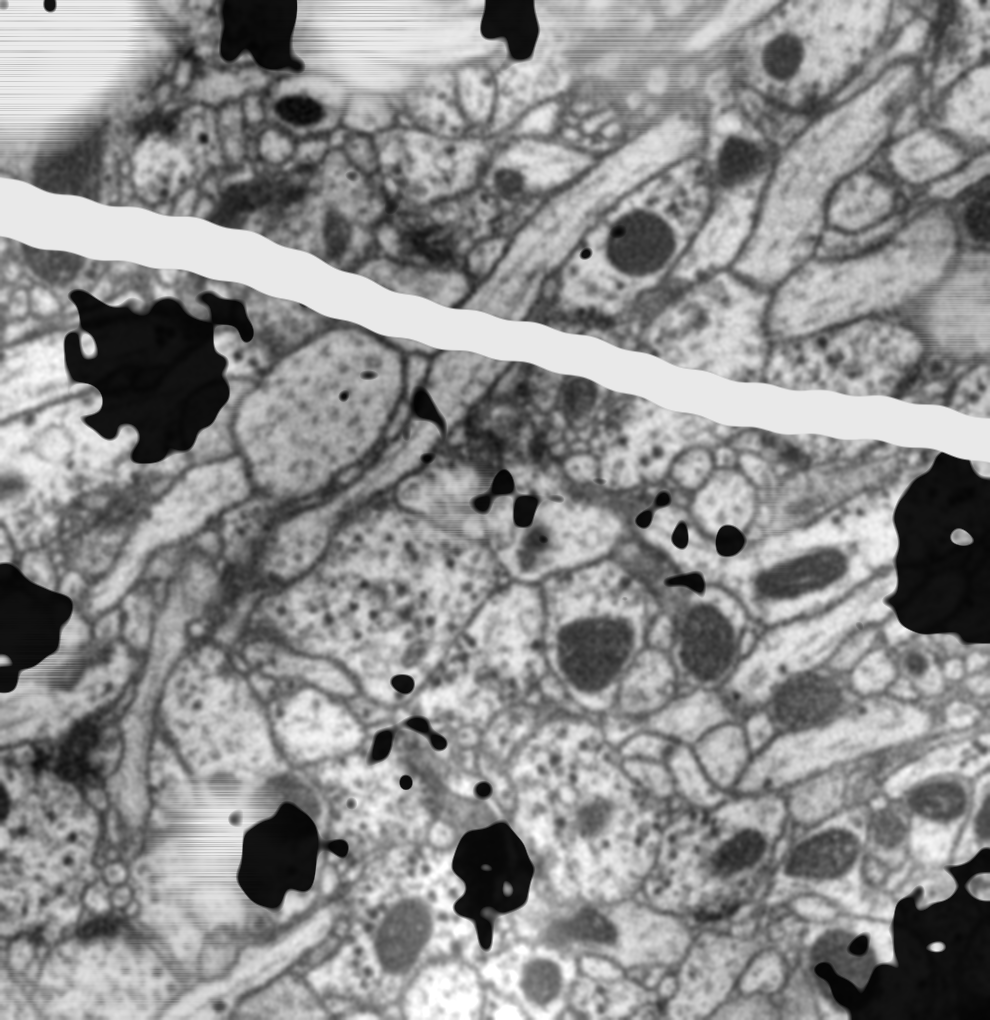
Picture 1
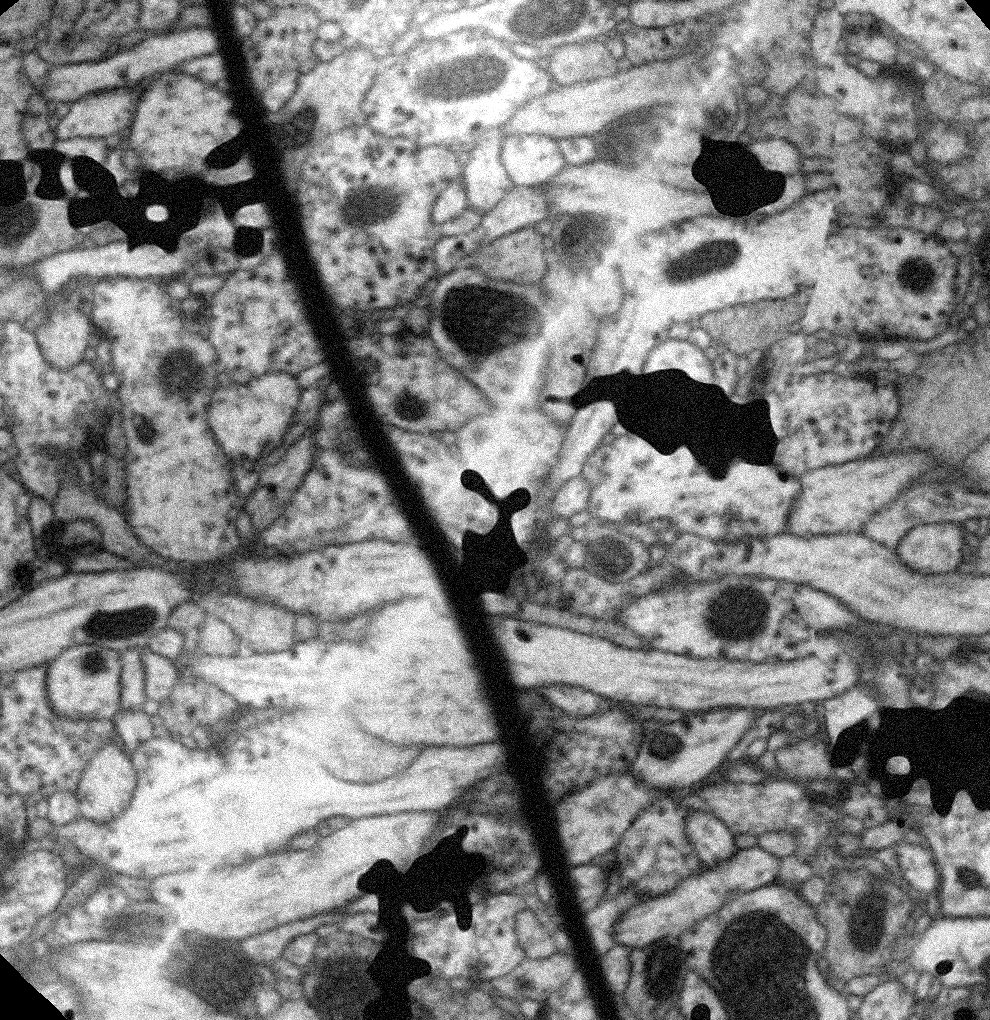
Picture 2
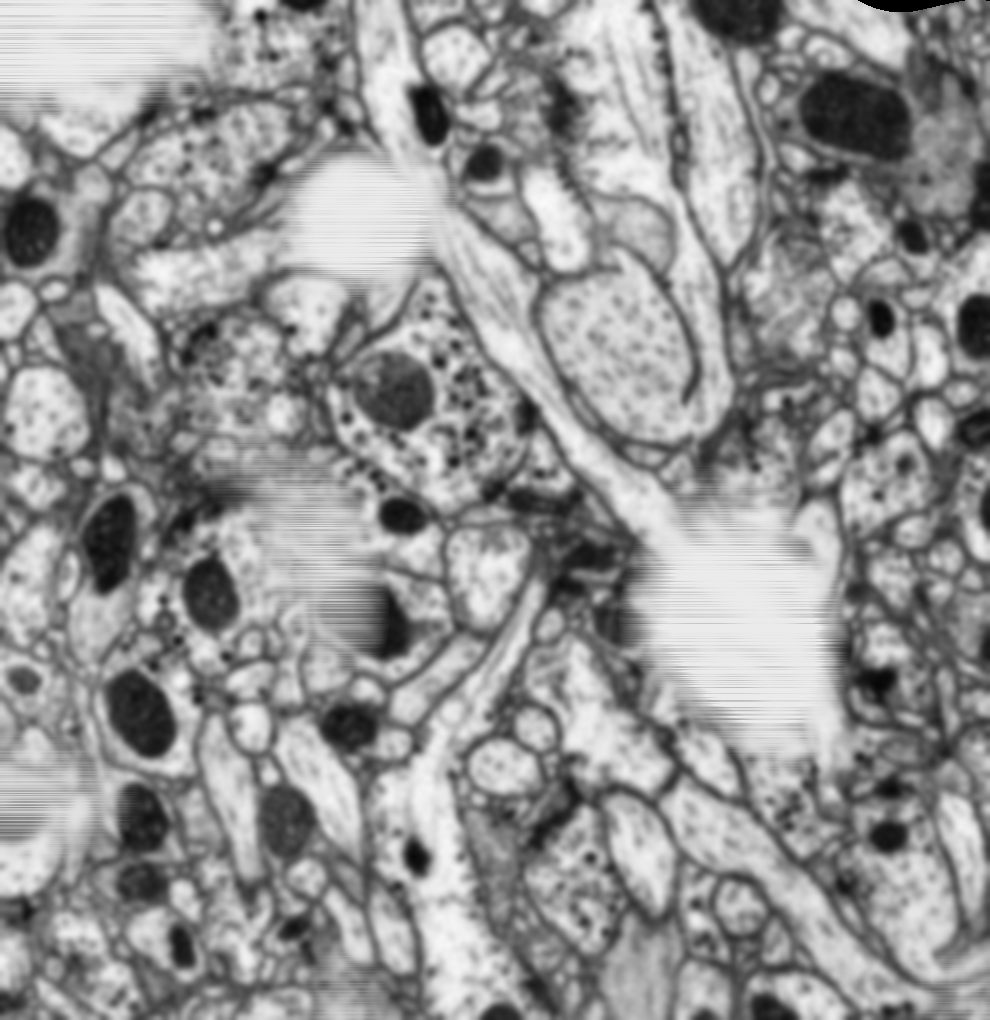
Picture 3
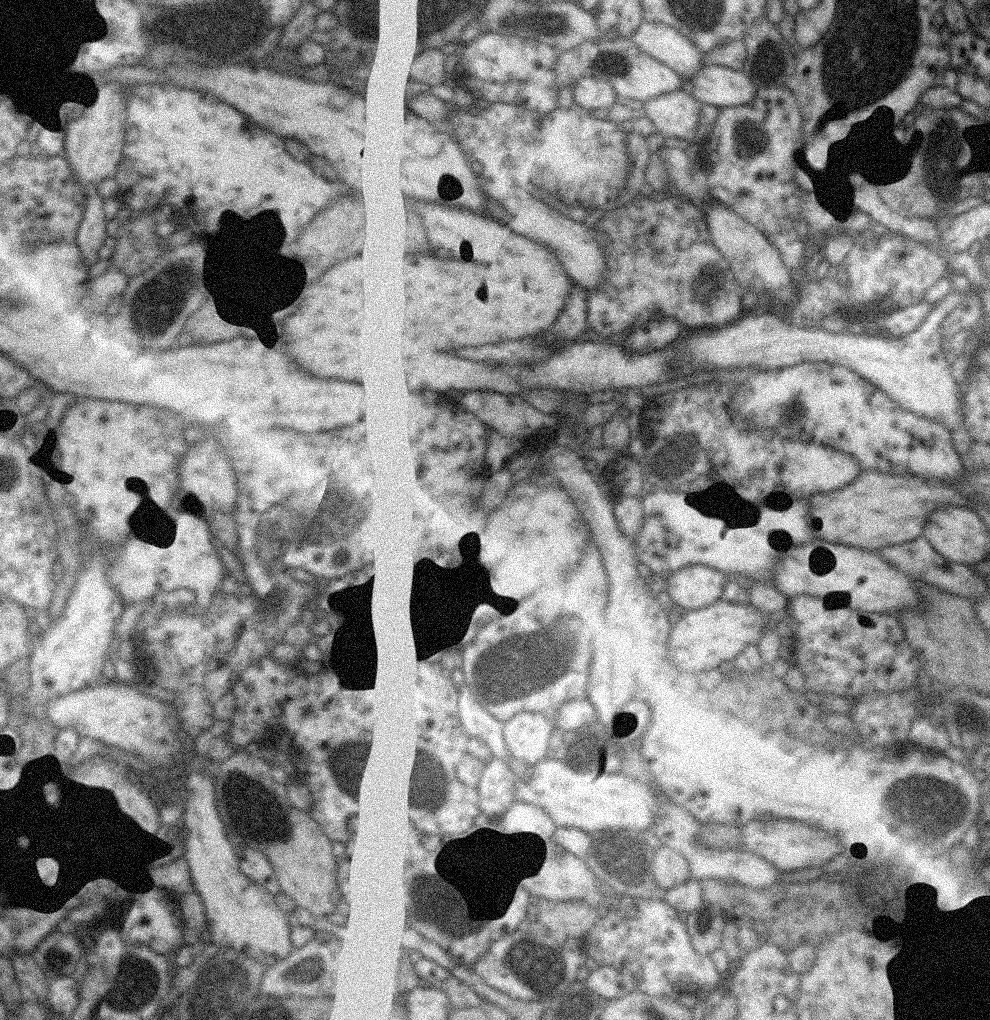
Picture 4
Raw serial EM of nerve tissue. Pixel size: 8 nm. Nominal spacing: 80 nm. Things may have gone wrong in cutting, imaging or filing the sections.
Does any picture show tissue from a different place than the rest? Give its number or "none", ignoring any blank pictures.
none

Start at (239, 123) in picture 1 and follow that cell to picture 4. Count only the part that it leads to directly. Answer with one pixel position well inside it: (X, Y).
(571, 66)

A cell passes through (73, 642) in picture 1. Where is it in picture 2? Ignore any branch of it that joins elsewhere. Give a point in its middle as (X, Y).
(133, 676)

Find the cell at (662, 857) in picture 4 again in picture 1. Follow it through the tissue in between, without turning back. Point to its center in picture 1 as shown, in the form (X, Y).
(878, 670)

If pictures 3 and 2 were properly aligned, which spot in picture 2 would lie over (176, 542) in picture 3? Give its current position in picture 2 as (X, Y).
(305, 204)

